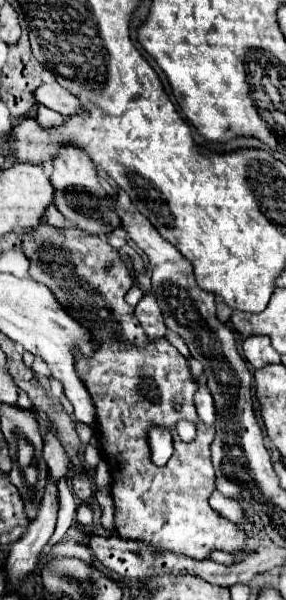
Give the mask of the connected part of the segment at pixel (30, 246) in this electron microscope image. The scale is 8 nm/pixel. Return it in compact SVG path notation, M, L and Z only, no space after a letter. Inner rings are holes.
M42 222L38 228L30 232L28 242L24 242L24 254L30 260L30 276L48 286L50 292L62 302L62 306L86 324L96 340L100 342L100 348L90 360L76 360L76 370L80 380L86 384L92 402L96 406L96 420L98 420L98 430L96 434L100 436L104 460L110 466L112 474L112 498L116 504L116 530L120 536L128 536L132 540L142 540L144 544L154 544L156 548L166 548L172 552L182 552L190 558L208 558L212 550L222 550L230 554L240 554L246 542L244 530L240 530L234 522L218 516L210 504L208 498L214 492L214 470L210 462L210 444L214 440L214 428L210 424L200 422L196 408L194 408L194 392L196 392L196 382L192 380L192 372L188 368L186 358L170 344L166 338L148 342L146 334L140 326L140 322L134 316L134 308L126 304L124 296L132 288L134 278L130 274L130 268L126 260L122 260L104 238L90 236L86 232L78 232L78 228L62 228L56 230ZM174 394L184 394L184 402L180 410L172 408L172 398ZM178 420L190 420L196 424L196 436L192 442L182 442L176 424ZM152 424L160 424L170 428L174 436L174 456L168 460L166 466L158 468L150 460L150 448L148 448L148 428Z

